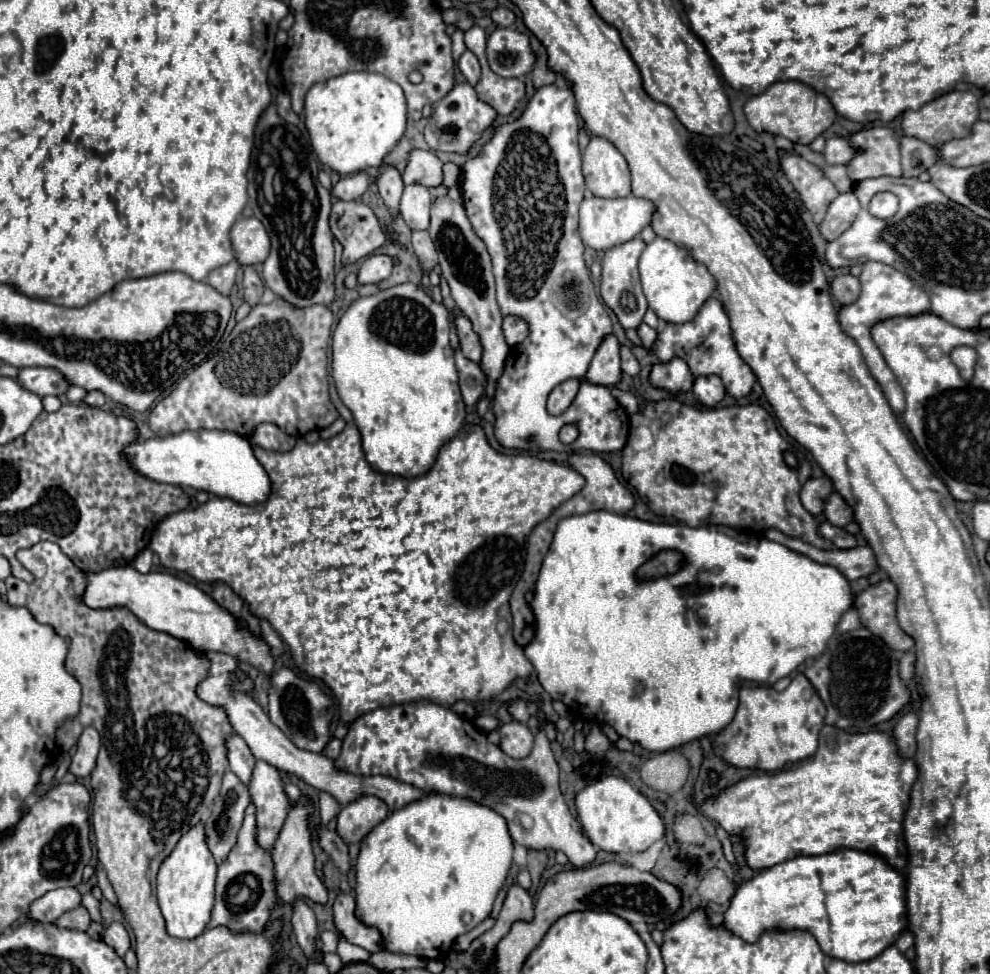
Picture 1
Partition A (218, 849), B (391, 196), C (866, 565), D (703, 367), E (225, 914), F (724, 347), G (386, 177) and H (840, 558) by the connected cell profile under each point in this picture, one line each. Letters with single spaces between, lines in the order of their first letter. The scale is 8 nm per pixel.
A
B G
C H
D F
E

